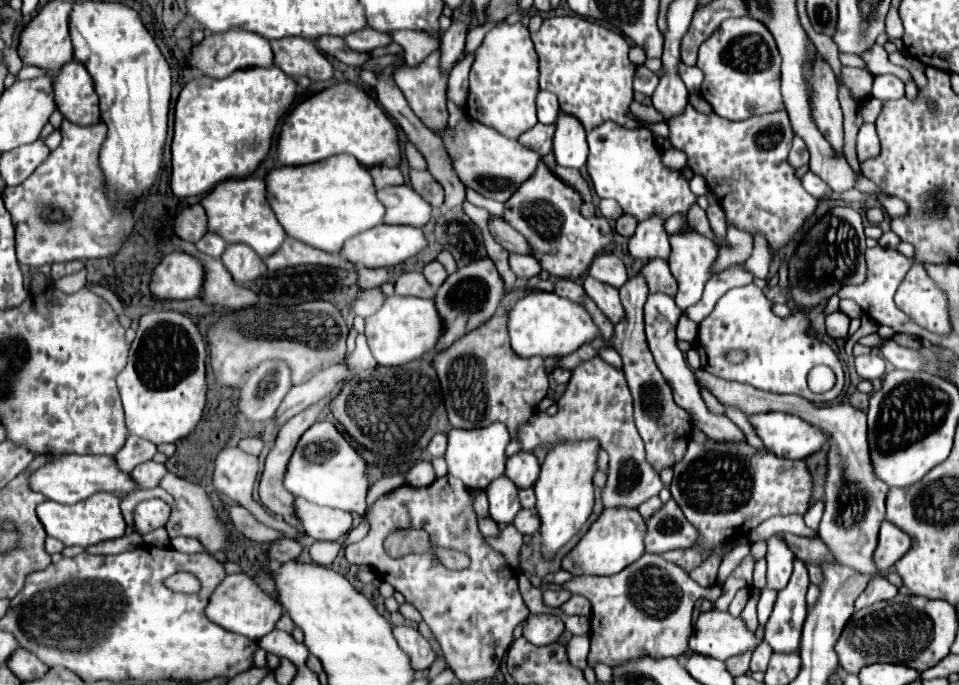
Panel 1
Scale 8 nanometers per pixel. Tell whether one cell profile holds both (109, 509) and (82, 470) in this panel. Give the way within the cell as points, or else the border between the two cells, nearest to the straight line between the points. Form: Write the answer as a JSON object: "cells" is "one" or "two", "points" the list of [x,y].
{"cells":"two","points":[[48,500],[60,502],[64,505],[73,505],[99,492],[121,496]]}

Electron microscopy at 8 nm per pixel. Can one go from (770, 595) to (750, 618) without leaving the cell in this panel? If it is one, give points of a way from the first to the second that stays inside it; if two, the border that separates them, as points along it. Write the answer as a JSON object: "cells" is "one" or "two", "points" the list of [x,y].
{"cells":"two","points":[[760,592],[759,603],[757,606],[758,621],[760,625]]}

